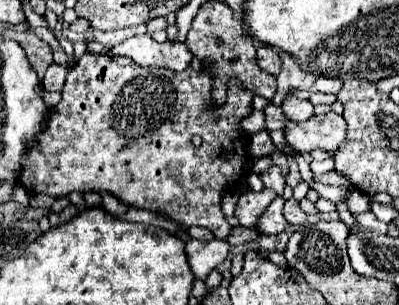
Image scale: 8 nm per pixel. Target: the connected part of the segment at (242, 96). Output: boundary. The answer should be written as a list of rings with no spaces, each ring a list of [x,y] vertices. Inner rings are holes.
[[[84,54],[84,58],[76,62],[76,66],[70,70],[70,74],[66,78],[66,86],[62,90],[62,100],[58,102],[56,108],[52,108],[46,130],[36,136],[36,146],[32,146],[32,150],[28,150],[28,154],[24,154],[24,166],[22,166],[18,184],[24,186],[32,194],[50,194],[54,198],[68,196],[70,192],[108,192],[128,206],[150,210],[156,214],[164,214],[164,216],[168,216],[168,218],[172,218],[178,224],[188,226],[188,228],[190,226],[204,226],[218,240],[226,240],[230,234],[230,226],[222,214],[220,200],[222,200],[222,192],[228,186],[236,184],[236,180],[242,178],[242,174],[248,166],[248,156],[246,156],[248,136],[240,132],[240,120],[252,112],[252,92],[244,90],[240,86],[240,82],[233,79],[229,82],[226,106],[215,106],[211,98],[211,86],[212,78],[206,72],[194,72],[192,68],[186,68],[184,72],[172,72],[172,70],[162,70],[162,68],[142,68],[126,56],[118,56],[118,58],[110,60],[108,56]],[[194,136],[200,136],[202,144],[196,146]]]

